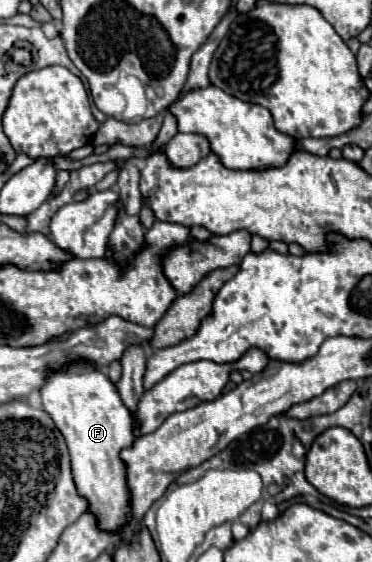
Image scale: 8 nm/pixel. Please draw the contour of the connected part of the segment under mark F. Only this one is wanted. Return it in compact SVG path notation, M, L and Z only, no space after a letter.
M85 362L69 364L63 372L49 372L43 388L43 408L65 436L73 482L79 496L87 500L87 510L97 518L103 532L119 532L131 526L131 494L127 490L127 466L119 458L123 448L133 446L133 420L113 382L97 368Z

